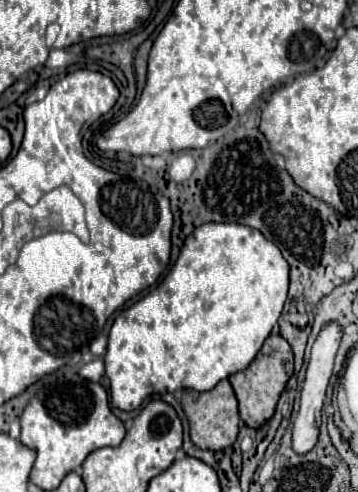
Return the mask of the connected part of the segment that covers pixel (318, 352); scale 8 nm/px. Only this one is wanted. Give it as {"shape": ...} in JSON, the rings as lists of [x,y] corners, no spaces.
{"shape":[[[328,322],[320,330],[320,334],[318,334],[314,346],[312,346],[312,354],[310,354],[310,362],[308,362],[308,370],[306,370],[306,380],[302,384],[300,410],[298,410],[298,416],[294,420],[294,430],[292,430],[292,446],[298,454],[304,454],[304,452],[312,450],[314,444],[316,444],[316,436],[318,436],[320,422],[322,422],[322,402],[324,402],[324,396],[326,396],[326,388],[328,388],[330,374],[332,374],[334,356],[336,356],[340,338],[342,338],[340,324],[338,322]]]}

